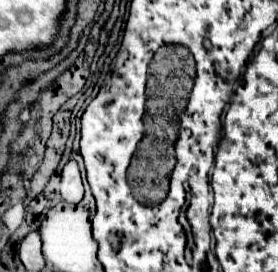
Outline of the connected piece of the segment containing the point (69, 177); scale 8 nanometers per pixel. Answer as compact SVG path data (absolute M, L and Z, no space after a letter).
M70 159L64 169L62 169L62 187L60 187L60 193L62 193L62 199L68 201L68 203L78 203L84 195L84 187L82 187L82 179L80 179L80 169L78 169L78 163L76 159Z

